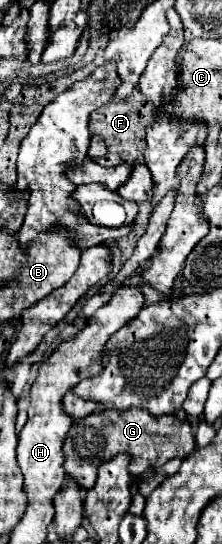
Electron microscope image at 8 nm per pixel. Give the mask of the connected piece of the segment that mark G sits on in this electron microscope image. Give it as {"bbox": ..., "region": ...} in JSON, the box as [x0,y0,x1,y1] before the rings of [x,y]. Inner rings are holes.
{"bbox":[65,409,195,489],"region":[[[105,409],[101,413],[91,413],[79,421],[73,423],[67,439],[65,439],[65,471],[85,489],[91,489],[95,485],[95,477],[97,477],[97,469],[103,461],[107,461],[109,457],[117,455],[117,453],[131,453],[131,465],[129,471],[137,477],[141,473],[145,473],[149,467],[163,467],[167,461],[179,457],[185,459],[189,453],[195,451],[195,437],[191,431],[191,423],[189,421],[181,421],[175,415],[163,415],[161,421],[153,419],[153,415],[149,411],[143,409],[125,409],[125,411],[117,411],[117,409]],[[169,419],[173,419],[175,423],[175,431],[171,433],[171,423]]]}

